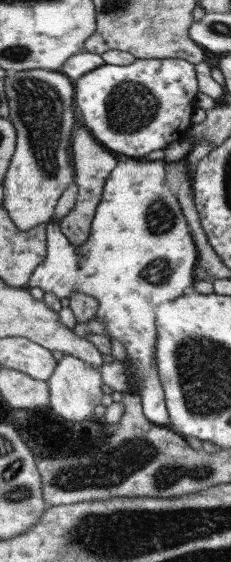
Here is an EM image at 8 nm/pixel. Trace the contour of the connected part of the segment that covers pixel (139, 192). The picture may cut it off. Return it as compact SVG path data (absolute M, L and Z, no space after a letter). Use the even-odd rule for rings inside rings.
M126 157L126 159L120 159L120 161L117 161L115 163L115 166L112 168L112 171L110 171L110 173L107 175L106 180L104 181L104 186L102 189L102 194L101 194L101 198L99 199L99 202L97 203L92 221L91 221L91 228L89 229L89 236L86 238L86 241L82 244L82 245L73 245L72 243L69 243L69 241L66 239L66 236L60 231L60 228L58 227L58 224L56 222L56 219L52 219L51 221L48 221L45 224L45 238L46 238L46 247L45 247L45 258L42 260L42 263L40 263L40 265L38 265L38 267L36 267L36 269L34 269L34 271L31 273L31 276L29 277L28 283L26 285L26 288L38 288L40 290L42 290L44 293L46 292L50 292L53 293L59 300L62 299L63 297L69 298L70 294L74 291L74 290L78 290L80 293L85 293L87 296L92 296L94 297L94 299L97 301L97 310L96 313L94 315L94 317L96 317L96 321L98 321L98 323L100 323L101 327L102 327L102 333L106 334L108 337L110 338L114 338L115 340L118 340L119 342L122 342L122 345L124 346L125 349L125 354L127 355L125 361L126 361L126 369L129 372L129 389L132 391L136 391L136 393L141 397L140 398L140 403L141 403L141 412L143 413L143 416L146 417L146 419L151 423L154 424L156 426L166 426L168 421L168 414L167 414L167 409L165 408L165 403L164 403L164 398L163 398L163 389L161 388L159 379L158 379L158 374L155 368L155 359L154 359L154 350L155 350L155 341L156 341L156 335L154 335L154 333L156 333L156 331L154 331L154 325L136 325L136 319L134 319L134 317L136 317L136 315L134 315L134 311L136 311L136 309L140 309L140 311L144 311L144 309L142 309L142 307L140 307L140 303L144 303L144 305L146 305L146 307L148 307L148 305L150 305L150 307L154 307L154 305L158 305L161 303L164 303L165 301L170 301L173 300L175 297L181 296L184 292L186 292L187 290L191 290L192 285L194 284L194 277L193 277L193 267L195 266L195 264L197 263L197 251L195 250L194 244L193 244L193 239L191 238L191 233L189 232L189 227L187 226L187 223L185 222L184 216L182 215L177 197L175 197L174 195L172 195L172 191L170 191L170 189L165 185L165 179L164 179L164 162L162 160L155 160L155 161L150 161L150 160L146 160L145 158L132 158L132 157Z

